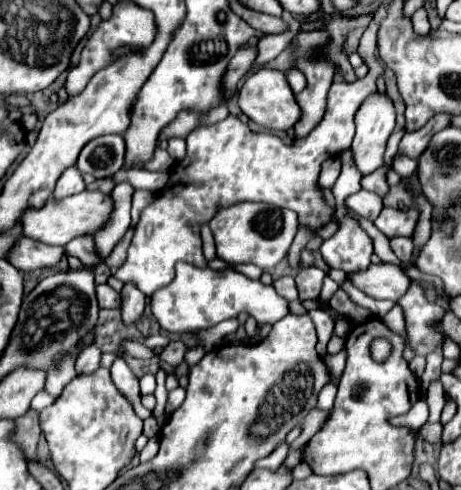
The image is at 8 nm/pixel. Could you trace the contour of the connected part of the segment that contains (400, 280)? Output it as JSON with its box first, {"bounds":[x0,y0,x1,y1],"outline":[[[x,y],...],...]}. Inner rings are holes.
{"bounds":[347,264,409,302],"outline":[[[369,264],[367,270],[347,274],[355,288],[373,298],[387,298],[397,302],[409,288],[409,276],[395,264]]]}

